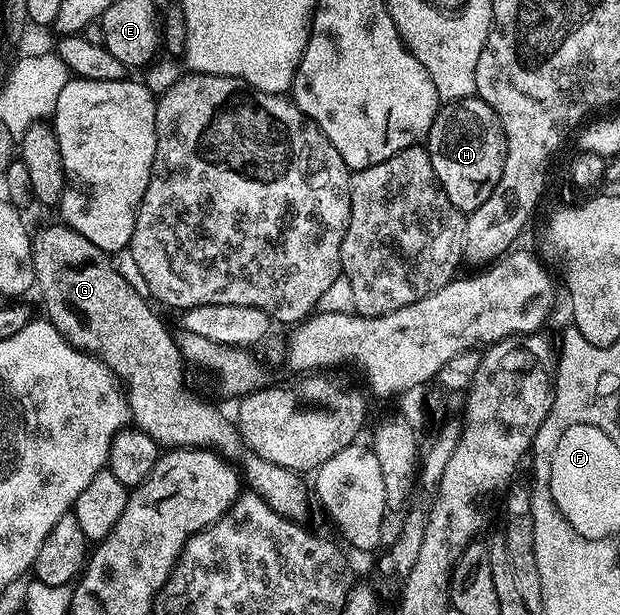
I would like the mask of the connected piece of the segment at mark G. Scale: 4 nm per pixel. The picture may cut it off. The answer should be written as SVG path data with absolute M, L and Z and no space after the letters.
M52 223L46 224L44 228L40 229L36 236L34 236L31 240L33 243L33 270L35 271L35 289L36 292L41 292L41 301L45 304L45 313L44 316L51 322L54 327L62 333L69 342L70 345L75 346L75 348L81 350L82 353L87 353L91 357L97 358L98 361L104 363L109 372L113 374L114 377L117 378L118 382L123 386L123 392L129 402L129 411L132 417L132 420L135 422L136 428L142 429L148 437L152 441L156 441L158 446L161 447L188 447L191 449L212 449L214 453L217 454L218 457L225 458L226 461L229 462L230 465L233 466L234 469L237 470L240 480L242 482L245 481L250 490L259 494L271 508L280 515L280 517L285 517L289 521L295 521L298 523L304 522L306 519L305 516L309 513L309 493L311 497L311 489L305 486L306 479L300 472L295 470L288 469L287 467L279 467L276 463L267 463L265 459L261 459L259 455L255 455L255 451L248 448L245 444L243 438L241 438L240 431L237 428L236 424L232 420L229 421L224 417L223 414L220 413L219 410L216 409L213 405L208 405L207 402L204 401L201 397L196 397L195 394L192 393L191 390L185 386L185 365L186 362L183 360L183 349L180 344L177 345L173 342L173 337L169 334L169 329L164 325L163 322L157 318L157 313L152 309L154 306L150 304L148 300L144 297L140 297L139 294L136 293L135 288L131 287L130 284L126 282L115 271L112 266L112 259L110 254L103 252L95 241L91 239L83 239L83 235L79 235L79 231L75 231L74 229L70 229L68 225L64 223L56 223L57 225L52 225Z

